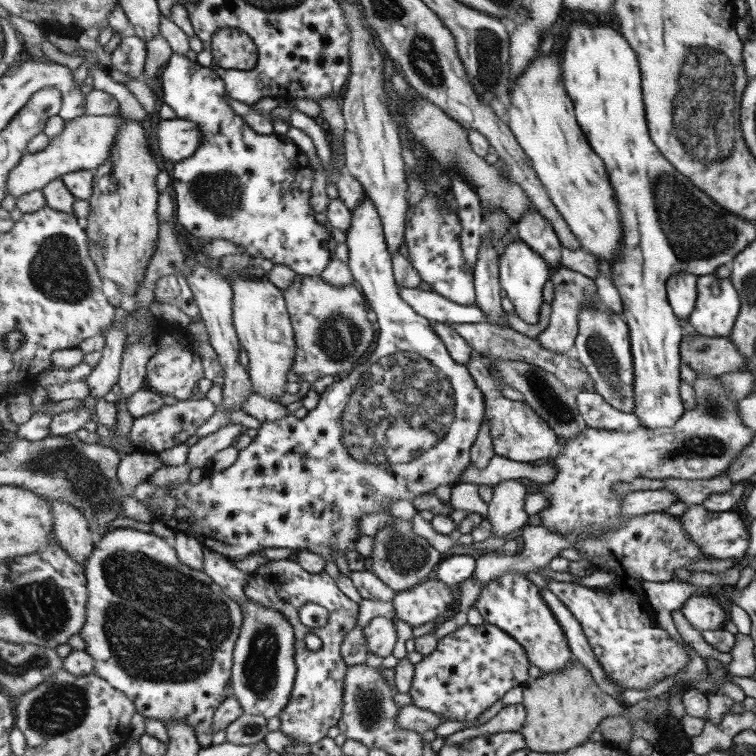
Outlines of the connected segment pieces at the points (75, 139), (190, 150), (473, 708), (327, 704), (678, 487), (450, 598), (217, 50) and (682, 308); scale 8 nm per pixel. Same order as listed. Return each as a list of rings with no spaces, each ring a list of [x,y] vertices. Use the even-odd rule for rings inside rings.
[[[83,116],[78,121],[66,122],[64,131],[50,139],[50,145],[44,151],[28,153],[22,158],[21,164],[11,172],[10,181],[7,182],[7,195],[18,199],[35,190],[43,191],[47,184],[67,173],[81,169],[95,171],[111,156],[120,133],[119,127],[121,118],[107,116]]]
[[[161,119],[156,130],[158,148],[162,157],[173,163],[193,157],[202,145],[202,129],[197,122],[191,120]]]
[[[468,622],[445,635],[437,650],[415,665],[415,678],[410,690],[412,703],[423,710],[446,716],[446,720],[474,721],[499,702],[509,690],[525,687],[530,680],[529,656],[522,645],[495,623],[473,626]]]
[[[277,560],[265,564],[253,573],[249,573],[249,584],[245,586],[246,596],[261,603],[263,607],[271,607],[281,611],[294,625],[295,659],[298,666],[298,677],[291,693],[291,700],[279,716],[281,731],[295,740],[311,743],[319,742],[329,734],[329,728],[338,726],[344,711],[347,664],[341,654],[341,644],[358,625],[360,604],[345,596],[335,579],[327,572],[321,574],[309,573],[295,561]],[[314,603],[323,606],[328,613],[324,625],[305,625],[300,619],[300,609]],[[307,634],[316,634],[322,640],[322,646],[317,651],[311,651],[305,644]]]
[[[725,476],[710,479],[665,478],[665,489],[676,492],[680,502],[688,505],[702,504],[710,494],[730,492],[732,482]]]
[[[433,577],[415,588],[397,593],[392,607],[395,608],[395,618],[417,628],[448,616],[457,604],[456,588],[449,587],[441,578]]]
[[[219,29],[211,48],[218,64],[228,70],[253,70],[259,59],[255,42],[239,29]]]
[[[680,272],[667,281],[668,297],[674,313],[682,320],[690,318],[698,299],[698,280],[696,274]]]

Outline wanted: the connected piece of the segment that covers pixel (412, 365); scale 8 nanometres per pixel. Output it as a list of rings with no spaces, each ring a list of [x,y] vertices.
[[[367,193],[365,194],[366,199],[352,211],[352,225],[350,230],[347,230],[346,243],[349,245],[349,266],[355,283],[366,295],[370,308],[378,318],[379,330],[377,332],[380,335],[379,340],[376,342],[375,350],[372,351],[371,358],[368,358],[367,362],[364,362],[358,369],[352,370],[347,378],[335,380],[331,386],[322,392],[318,405],[308,411],[303,418],[286,415],[273,422],[265,421],[261,428],[258,428],[258,433],[249,446],[240,451],[237,462],[231,468],[219,472],[207,470],[206,475],[197,485],[188,482],[176,487],[161,488],[151,485],[147,480],[143,484],[139,483],[139,486],[134,489],[133,496],[144,502],[152,510],[154,516],[148,524],[153,526],[155,522],[163,522],[173,531],[191,532],[191,535],[194,535],[195,539],[198,539],[204,548],[209,548],[209,550],[221,554],[231,564],[241,562],[243,558],[260,554],[266,548],[277,547],[305,549],[321,555],[325,561],[329,562],[335,560],[333,552],[341,551],[344,556],[355,551],[355,543],[363,535],[361,520],[367,514],[383,513],[384,508],[387,508],[389,504],[396,500],[407,500],[412,503],[420,494],[427,494],[435,490],[435,488],[439,488],[439,486],[450,486],[452,488],[460,482],[460,478],[465,474],[468,466],[471,465],[471,448],[473,448],[473,444],[477,440],[477,434],[479,434],[479,430],[483,426],[483,419],[486,418],[486,395],[476,385],[476,380],[470,373],[470,367],[465,364],[459,364],[450,355],[445,341],[437,334],[431,321],[419,314],[402,297],[400,286],[395,278],[394,259],[388,246],[381,215],[375,208],[372,198]]]

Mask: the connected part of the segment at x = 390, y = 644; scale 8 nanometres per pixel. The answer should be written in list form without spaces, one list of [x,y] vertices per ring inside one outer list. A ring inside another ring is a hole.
[[[386,613],[384,616],[375,617],[372,623],[363,629],[368,652],[382,658],[393,654],[397,644],[397,630],[393,621]]]

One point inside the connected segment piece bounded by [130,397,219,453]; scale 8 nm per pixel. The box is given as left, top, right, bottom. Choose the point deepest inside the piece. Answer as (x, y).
(171, 425)

